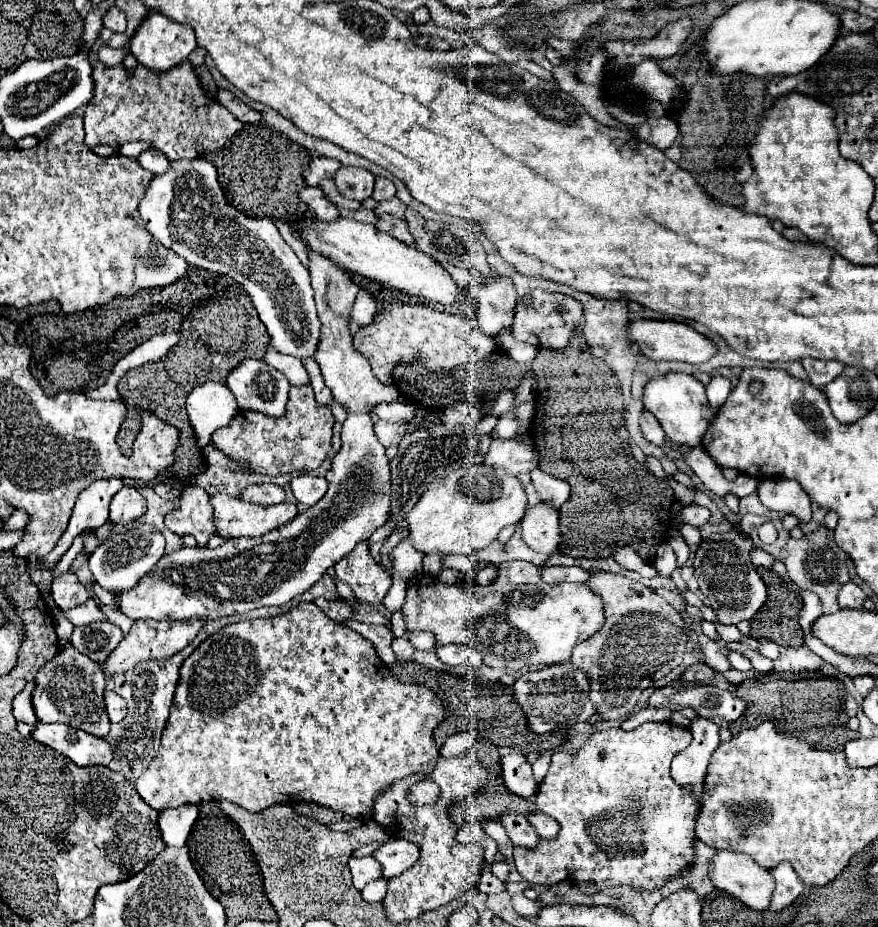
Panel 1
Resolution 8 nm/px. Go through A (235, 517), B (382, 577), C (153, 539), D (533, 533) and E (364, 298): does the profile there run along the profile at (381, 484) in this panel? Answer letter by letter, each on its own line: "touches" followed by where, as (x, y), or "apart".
A: touches (266, 532)
B: touches (349, 552)
C: touches (140, 578)
D: apart
E: touches (352, 306)

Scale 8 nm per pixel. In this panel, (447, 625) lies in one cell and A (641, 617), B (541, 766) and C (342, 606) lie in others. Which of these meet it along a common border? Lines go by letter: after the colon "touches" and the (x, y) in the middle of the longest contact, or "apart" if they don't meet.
A: touches (599, 627)
B: apart
C: apart

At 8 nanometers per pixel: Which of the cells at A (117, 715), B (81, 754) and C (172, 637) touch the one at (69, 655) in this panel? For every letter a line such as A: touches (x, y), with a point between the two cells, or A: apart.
A: touches (105, 707)
B: touches (72, 726)
C: touches (102, 669)

